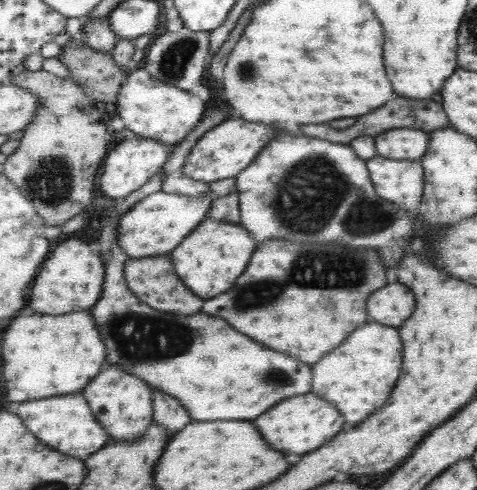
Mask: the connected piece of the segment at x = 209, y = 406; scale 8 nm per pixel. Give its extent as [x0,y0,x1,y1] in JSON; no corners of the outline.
[91,168,311,420]

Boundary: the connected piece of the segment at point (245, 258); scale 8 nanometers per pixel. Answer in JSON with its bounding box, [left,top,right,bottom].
[171,216,257,298]

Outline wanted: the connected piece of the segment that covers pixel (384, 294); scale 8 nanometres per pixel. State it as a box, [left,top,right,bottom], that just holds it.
[367,284,413,328]

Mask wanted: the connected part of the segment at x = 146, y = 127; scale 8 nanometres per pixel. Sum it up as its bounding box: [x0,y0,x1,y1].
[112,68,205,145]

